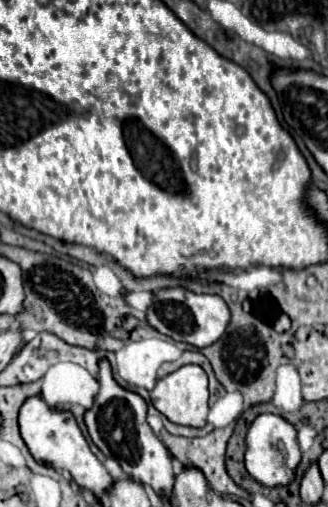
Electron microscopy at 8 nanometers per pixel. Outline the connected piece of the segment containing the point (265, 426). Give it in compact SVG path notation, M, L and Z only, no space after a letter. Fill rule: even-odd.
M261 414L253 420L247 432L247 452L245 452L245 468L249 476L261 486L287 486L295 478L295 470L301 462L301 452L297 446L297 430L293 424L275 414Z

